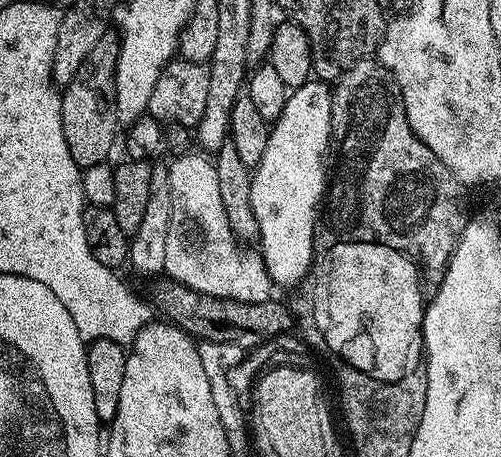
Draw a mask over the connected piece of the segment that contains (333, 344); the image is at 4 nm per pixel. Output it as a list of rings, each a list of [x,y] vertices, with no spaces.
[[[344,239],[339,241],[327,253],[327,266],[323,269],[323,274],[319,277],[319,282],[315,285],[315,325],[319,328],[319,333],[323,336],[323,341],[336,353],[340,362],[353,361],[361,369],[366,369],[368,373],[375,376],[390,378],[393,381],[400,381],[402,377],[416,372],[424,360],[423,355],[423,311],[425,308],[425,296],[423,297],[423,285],[421,280],[421,269],[418,264],[407,254],[397,251],[393,247],[385,247],[376,241],[352,241]]]

